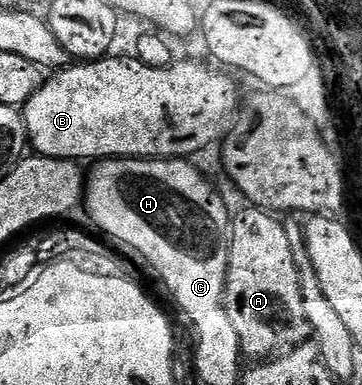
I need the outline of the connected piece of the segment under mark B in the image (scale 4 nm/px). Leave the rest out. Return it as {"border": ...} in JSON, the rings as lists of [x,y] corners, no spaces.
{"border":[[[109,54],[104,59],[98,58],[92,62],[73,62],[60,70],[54,71],[53,76],[46,79],[31,94],[31,98],[23,106],[23,119],[25,121],[25,135],[32,151],[39,156],[54,156],[60,160],[75,160],[78,162],[96,162],[102,158],[189,158],[192,152],[201,152],[208,144],[213,144],[221,136],[229,115],[237,108],[237,84],[232,80],[228,71],[214,66],[212,63],[204,64],[201,60],[181,60],[172,62],[165,68],[152,68],[138,60],[136,55],[113,56]]]}

